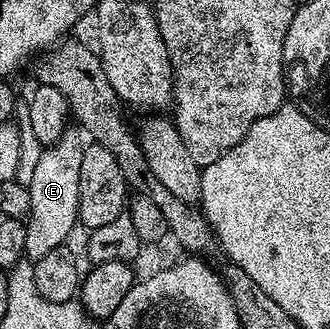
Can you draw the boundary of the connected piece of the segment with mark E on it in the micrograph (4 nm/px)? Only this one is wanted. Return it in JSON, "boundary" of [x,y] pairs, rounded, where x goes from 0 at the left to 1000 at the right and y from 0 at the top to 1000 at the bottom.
{"boundary":[[[197,395],[167,438],[145,441],[121,474],[91,578],[91,638],[79,666],[79,729],[73,781],[106,799],[152,760],[188,751],[221,693],[236,684],[242,632],[245,468],[255,456],[236,398]]]}

